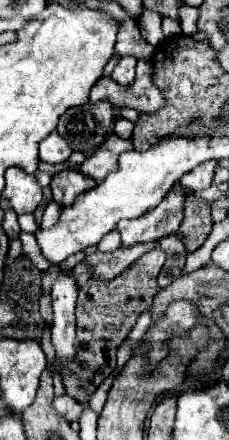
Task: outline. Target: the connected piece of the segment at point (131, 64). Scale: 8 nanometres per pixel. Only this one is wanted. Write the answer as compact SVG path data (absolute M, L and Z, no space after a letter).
M121 57L119 63L115 65L111 77L119 85L129 85L135 79L135 65L137 65L137 59L135 57Z

